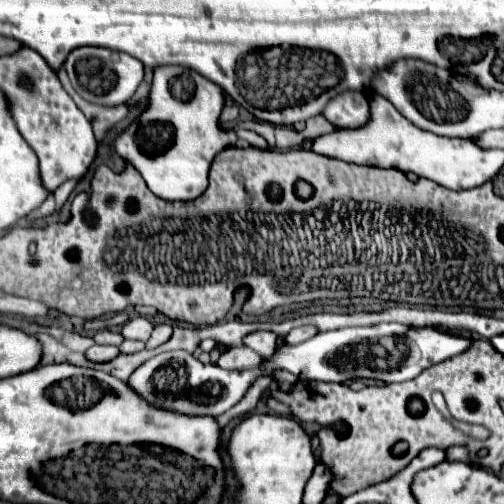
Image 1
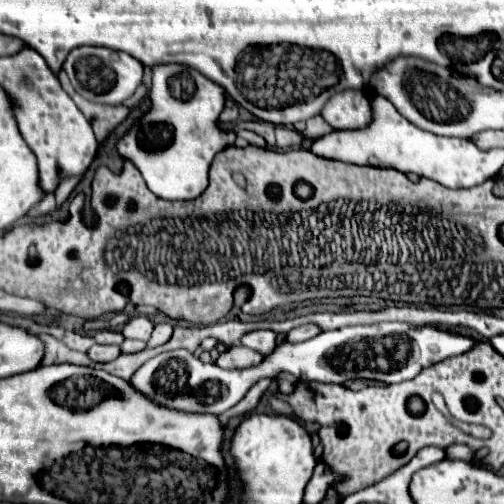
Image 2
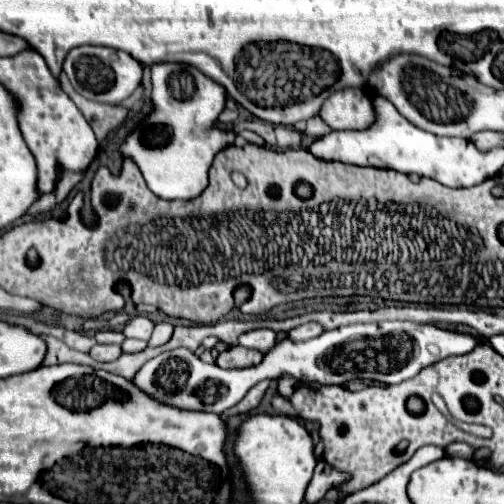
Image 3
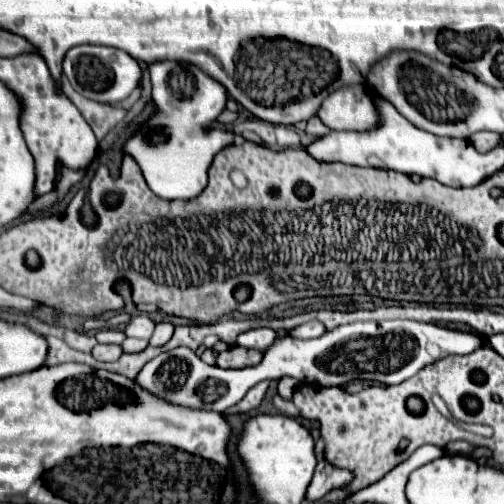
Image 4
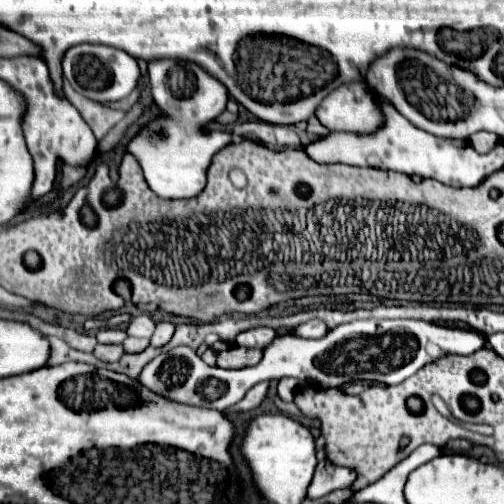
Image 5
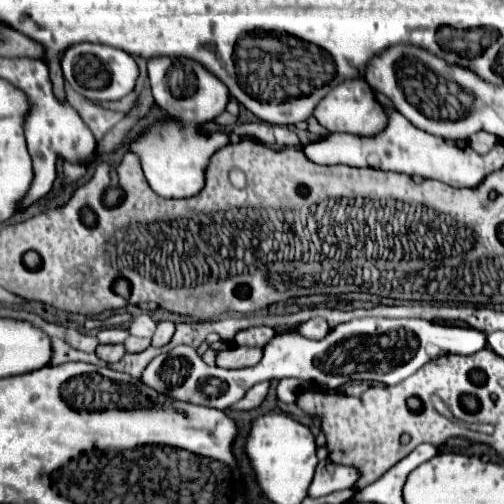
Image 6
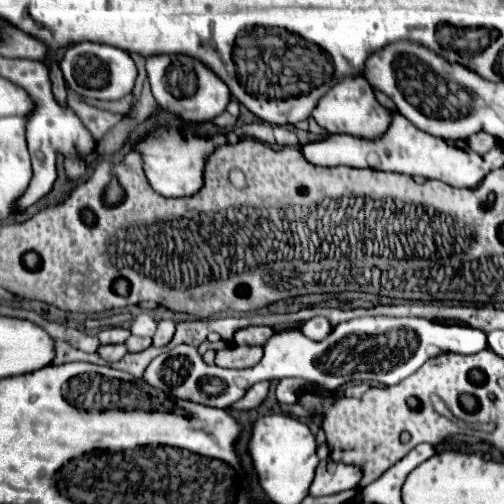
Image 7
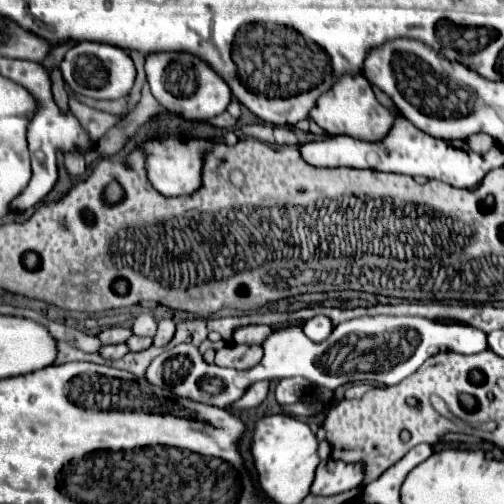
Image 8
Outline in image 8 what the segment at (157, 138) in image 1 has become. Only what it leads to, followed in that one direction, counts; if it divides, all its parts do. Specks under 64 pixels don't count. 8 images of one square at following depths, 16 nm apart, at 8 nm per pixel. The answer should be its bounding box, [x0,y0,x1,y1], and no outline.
[144,52,232,196]

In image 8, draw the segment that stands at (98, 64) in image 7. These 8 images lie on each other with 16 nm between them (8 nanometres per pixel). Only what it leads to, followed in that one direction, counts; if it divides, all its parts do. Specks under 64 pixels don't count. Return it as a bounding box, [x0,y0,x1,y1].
[60,42,136,100]

